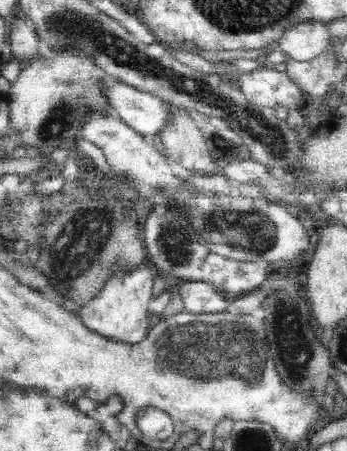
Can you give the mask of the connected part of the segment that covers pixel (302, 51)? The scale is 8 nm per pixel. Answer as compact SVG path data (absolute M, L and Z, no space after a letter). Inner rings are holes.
M317 20L289 27L276 43L287 58L307 62L330 48L327 25Z

